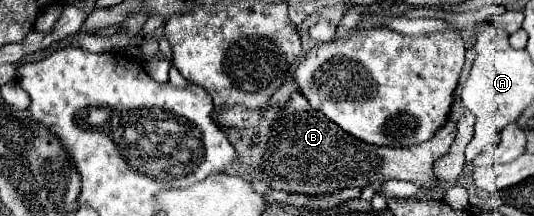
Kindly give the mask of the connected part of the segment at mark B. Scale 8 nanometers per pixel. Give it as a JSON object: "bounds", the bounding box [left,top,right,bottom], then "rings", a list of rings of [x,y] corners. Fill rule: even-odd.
{"bounds":[262,93,456,195],"rings":[[[292,93],[286,107],[276,117],[266,151],[262,177],[270,189],[300,195],[324,195],[346,187],[366,187],[372,181],[416,181],[424,189],[434,187],[432,165],[438,157],[444,157],[454,143],[456,123],[448,121],[436,131],[432,139],[410,147],[376,147],[346,135],[338,125],[328,121],[322,113],[310,107],[310,103],[300,95]],[[270,165],[270,171],[268,171]]]}

